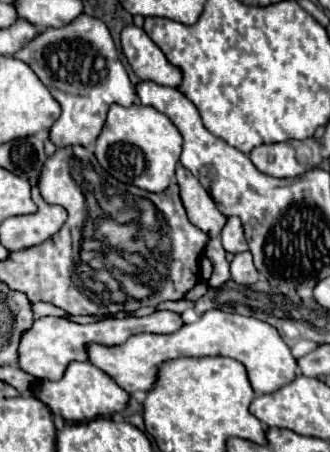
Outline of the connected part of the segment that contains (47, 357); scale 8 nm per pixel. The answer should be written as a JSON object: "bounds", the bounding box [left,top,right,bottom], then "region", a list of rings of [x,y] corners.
{"bounds":[19,311,183,381],"region":[[[159,311],[147,317],[129,317],[129,319],[103,319],[91,325],[71,323],[63,317],[43,317],[35,319],[31,329],[23,333],[19,341],[19,367],[33,375],[35,379],[57,381],[63,377],[67,365],[71,361],[87,361],[87,353],[83,349],[85,343],[103,343],[103,345],[121,345],[135,333],[175,333],[183,327],[183,319],[173,311]]]}

